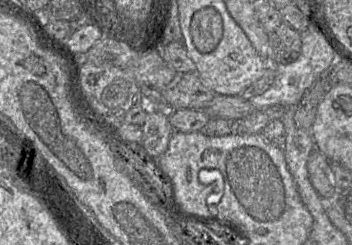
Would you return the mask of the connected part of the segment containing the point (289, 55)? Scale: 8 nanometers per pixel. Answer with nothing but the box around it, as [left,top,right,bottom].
[268,24,301,64]

